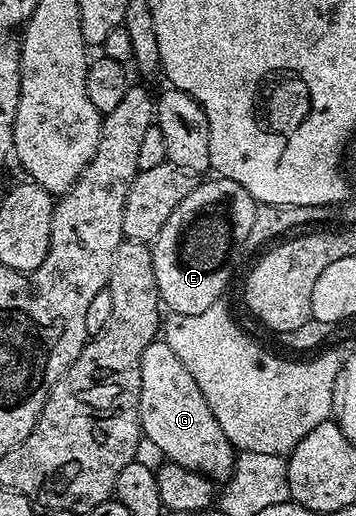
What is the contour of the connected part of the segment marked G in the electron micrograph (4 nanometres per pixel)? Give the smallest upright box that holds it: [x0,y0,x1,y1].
[138,340,236,483]

